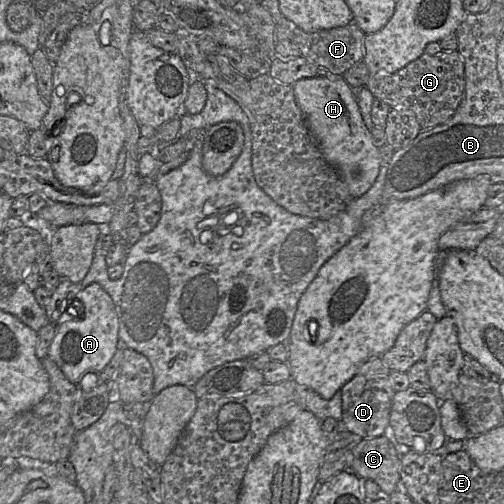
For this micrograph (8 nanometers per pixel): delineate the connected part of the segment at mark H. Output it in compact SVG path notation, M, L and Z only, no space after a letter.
M315 76L296 81L292 89L325 160L340 173L352 198L365 194L382 165L379 148L373 144L371 133L363 122L352 87L343 78L333 81L325 76Z

